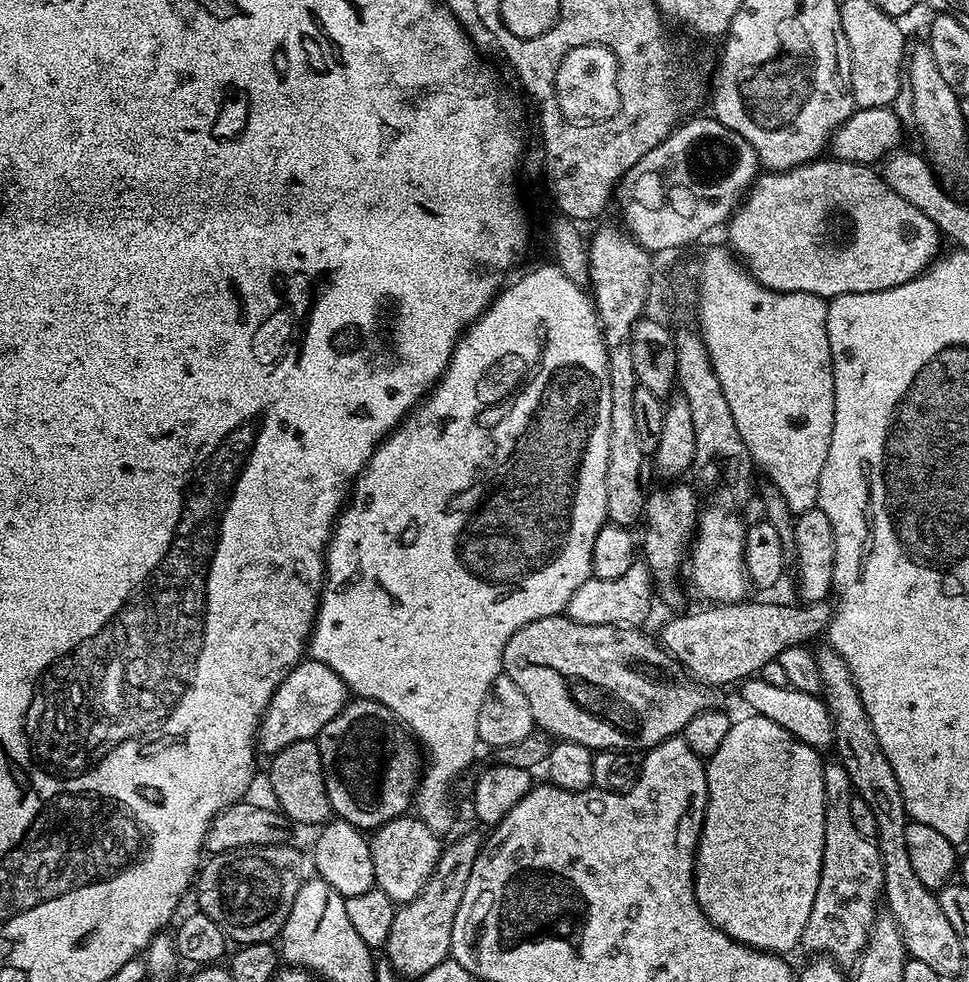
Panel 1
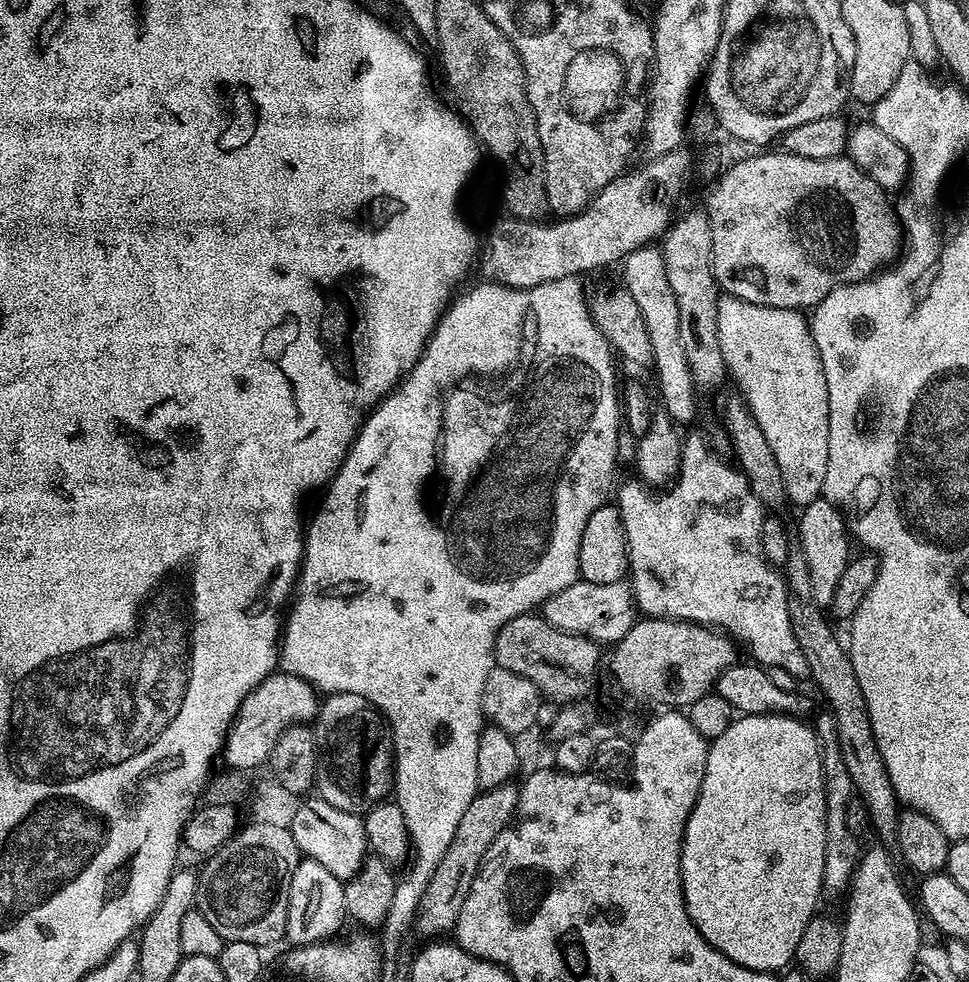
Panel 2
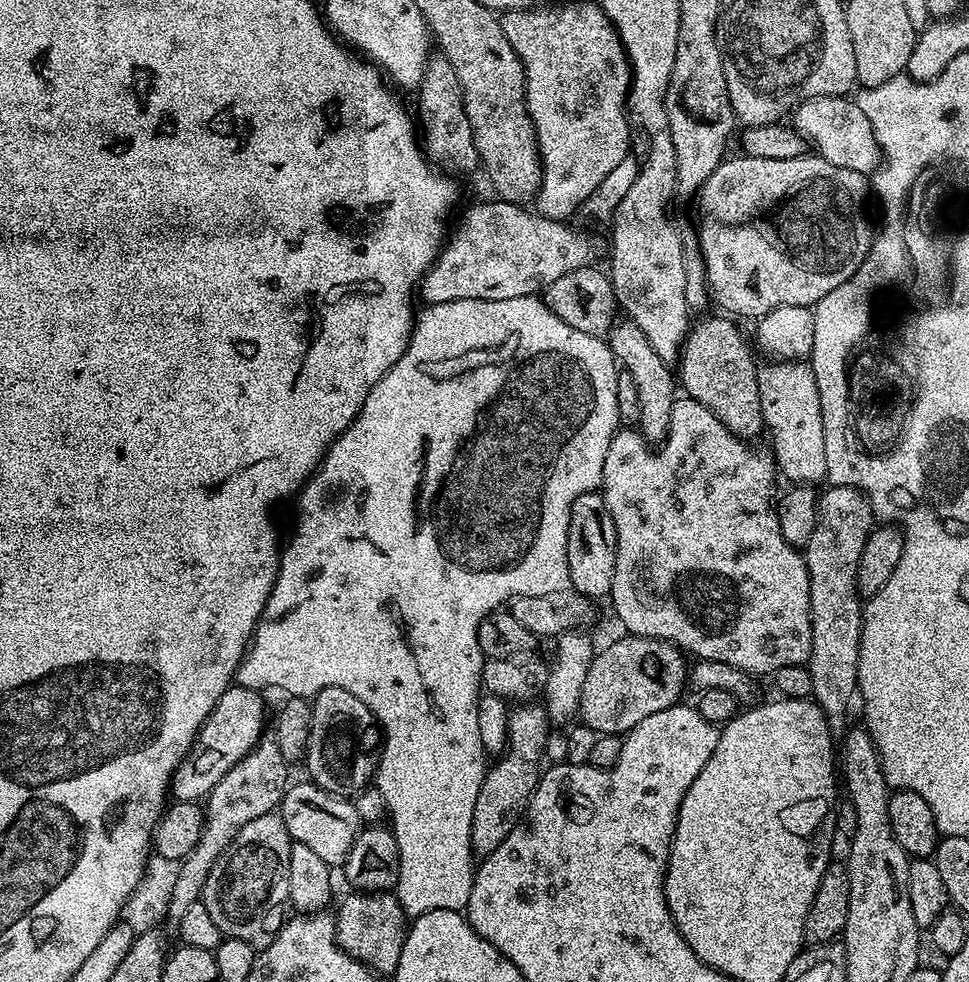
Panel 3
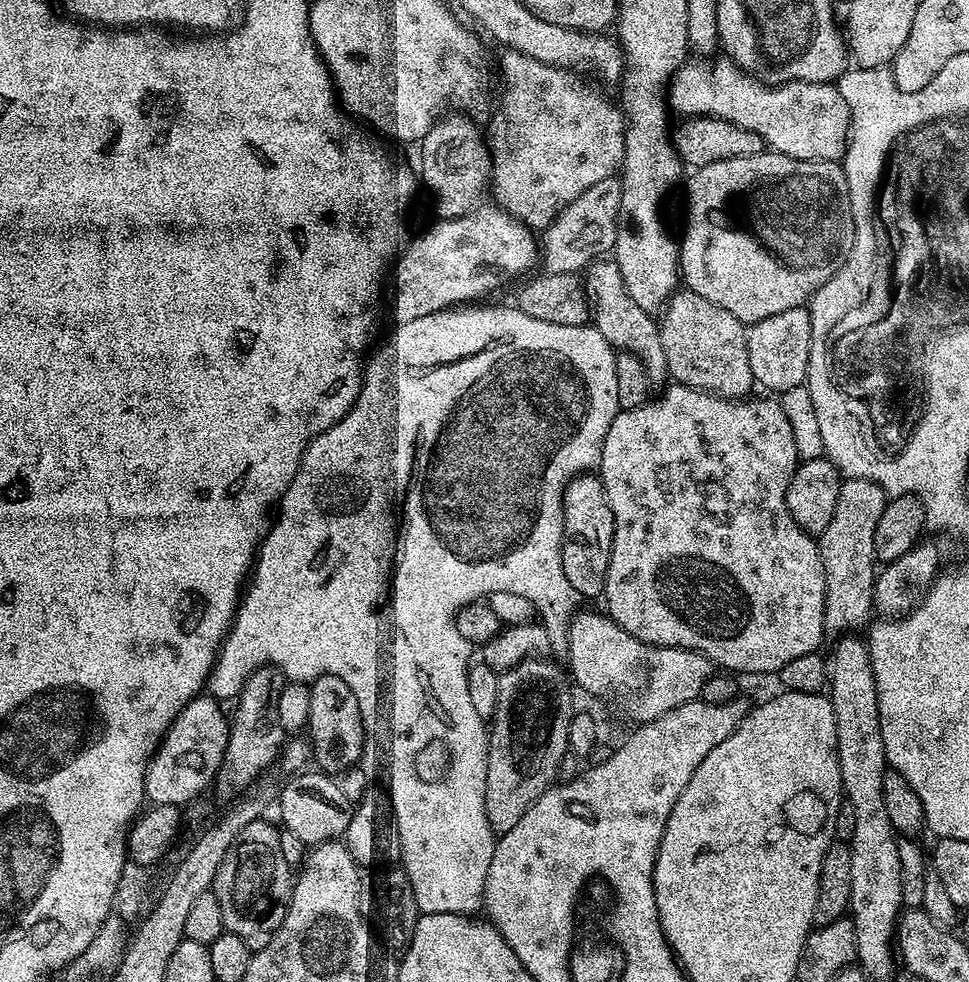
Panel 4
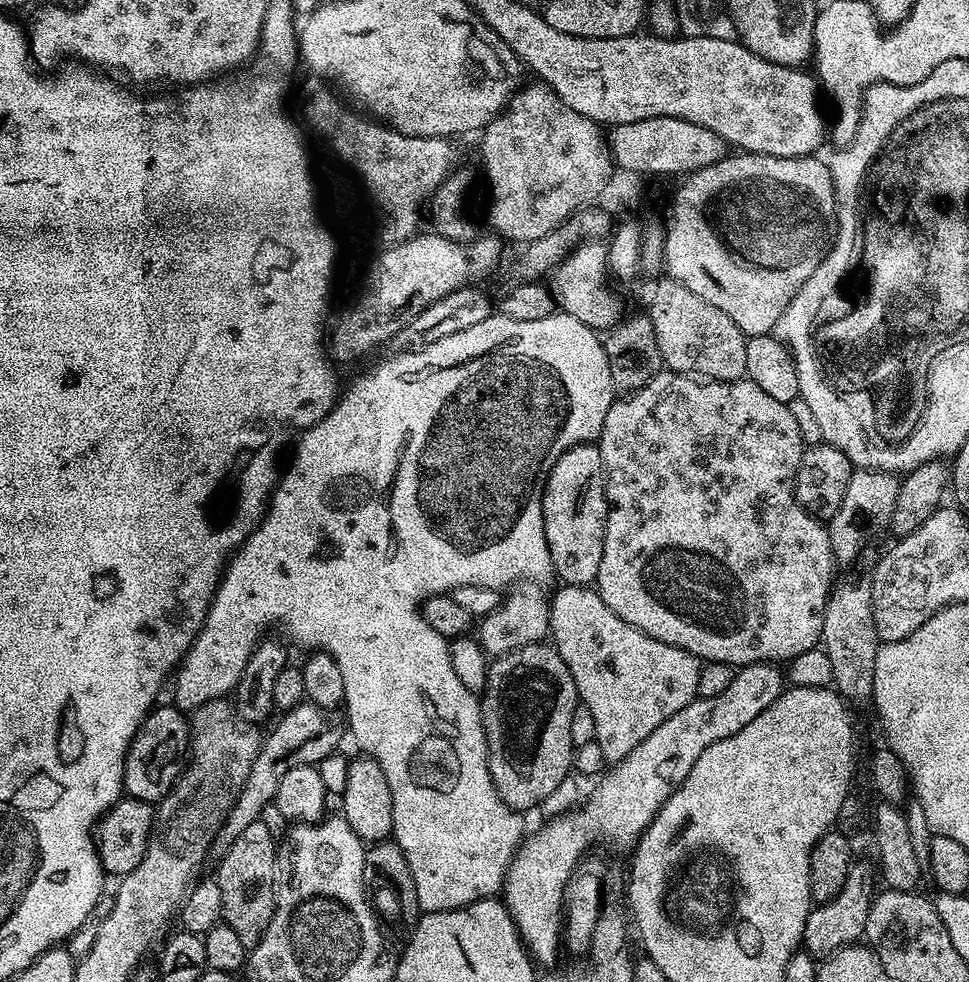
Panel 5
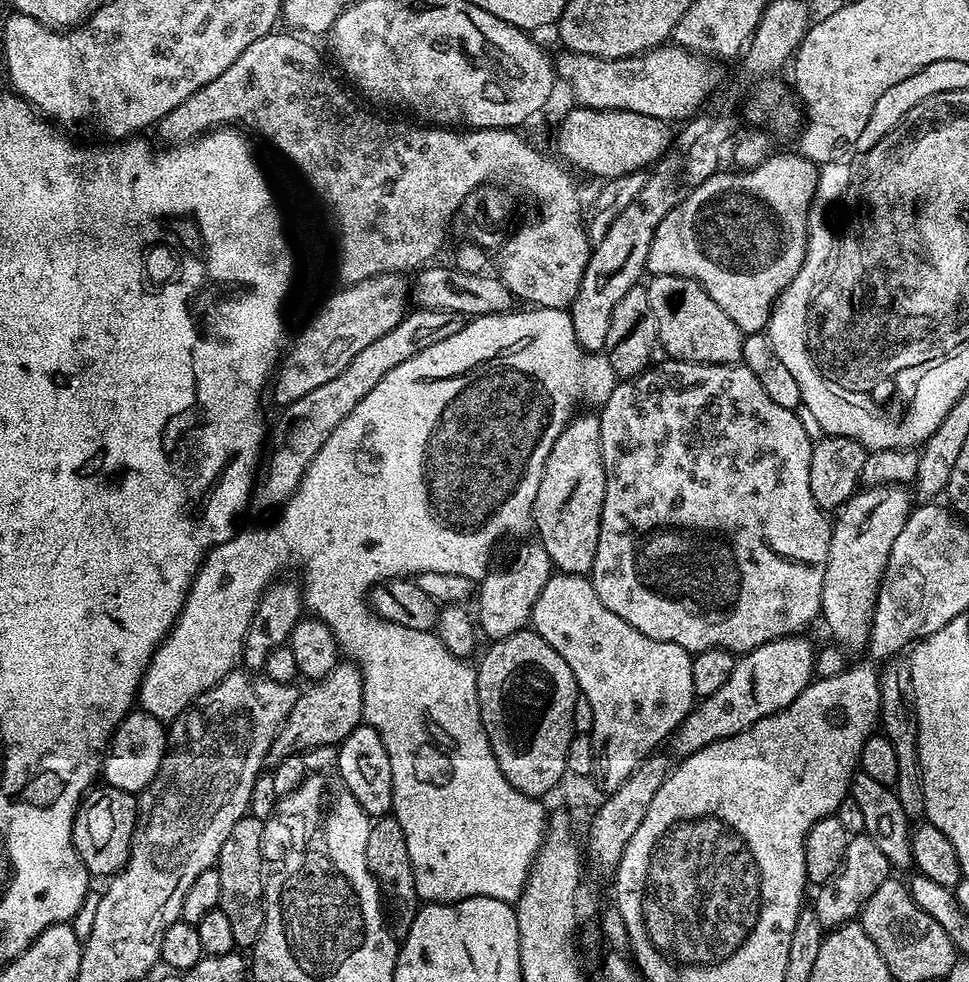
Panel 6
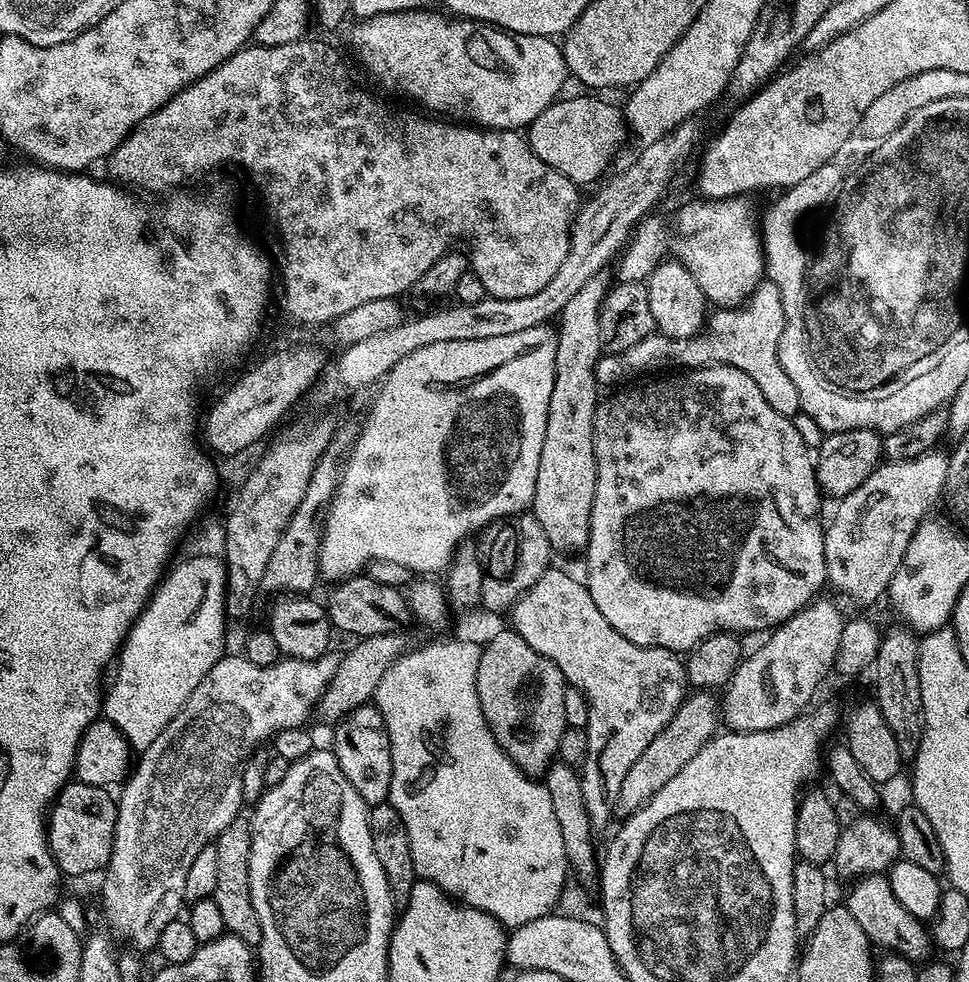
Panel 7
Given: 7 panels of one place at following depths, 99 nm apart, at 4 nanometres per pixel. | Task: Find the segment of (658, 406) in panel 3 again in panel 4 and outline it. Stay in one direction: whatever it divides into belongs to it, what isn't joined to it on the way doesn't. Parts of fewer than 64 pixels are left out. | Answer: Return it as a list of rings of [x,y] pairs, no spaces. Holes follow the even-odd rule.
[[[601,258],[589,264],[583,273],[582,283],[584,295],[588,297],[590,320],[598,334],[602,334],[602,338],[606,338],[606,342],[612,345],[613,349],[628,352],[636,357],[649,385],[663,385],[669,379],[669,375],[657,321],[626,294],[622,274],[615,259]]]

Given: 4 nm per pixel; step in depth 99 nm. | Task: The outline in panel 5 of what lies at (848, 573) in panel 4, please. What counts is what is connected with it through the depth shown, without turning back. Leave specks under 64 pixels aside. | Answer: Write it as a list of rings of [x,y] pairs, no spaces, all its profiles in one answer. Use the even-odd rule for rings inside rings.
[[[860,466],[853,471],[850,482],[846,482],[846,495],[842,506],[827,525],[832,559],[837,565],[852,564],[868,548],[872,535],[881,528],[887,529],[898,497],[901,477],[895,472],[879,472],[873,466]]]

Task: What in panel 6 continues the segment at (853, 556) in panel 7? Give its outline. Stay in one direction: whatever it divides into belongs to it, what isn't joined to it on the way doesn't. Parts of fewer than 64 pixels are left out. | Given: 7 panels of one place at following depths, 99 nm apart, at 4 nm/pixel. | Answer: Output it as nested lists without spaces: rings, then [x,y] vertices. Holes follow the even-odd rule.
[[[879,484],[877,488],[865,487],[857,491],[846,503],[840,505],[831,521],[832,537],[826,562],[826,578],[822,578],[820,616],[828,627],[833,641],[845,653],[863,653],[872,633],[874,606],[878,590],[890,562],[890,550],[902,526],[914,507],[909,489],[898,484]],[[864,491],[864,492],[863,492]]]

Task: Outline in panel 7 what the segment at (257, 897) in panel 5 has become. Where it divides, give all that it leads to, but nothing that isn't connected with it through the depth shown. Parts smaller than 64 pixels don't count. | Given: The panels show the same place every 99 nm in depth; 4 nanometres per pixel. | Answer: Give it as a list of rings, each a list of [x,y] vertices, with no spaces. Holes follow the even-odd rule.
[[[237,818],[222,830],[214,843],[218,850],[218,883],[214,885],[214,894],[210,897],[218,902],[218,911],[222,913],[224,931],[227,935],[242,938],[246,946],[259,949],[262,942],[262,922],[254,910],[254,902],[250,894],[250,838],[252,825],[247,819]]]

